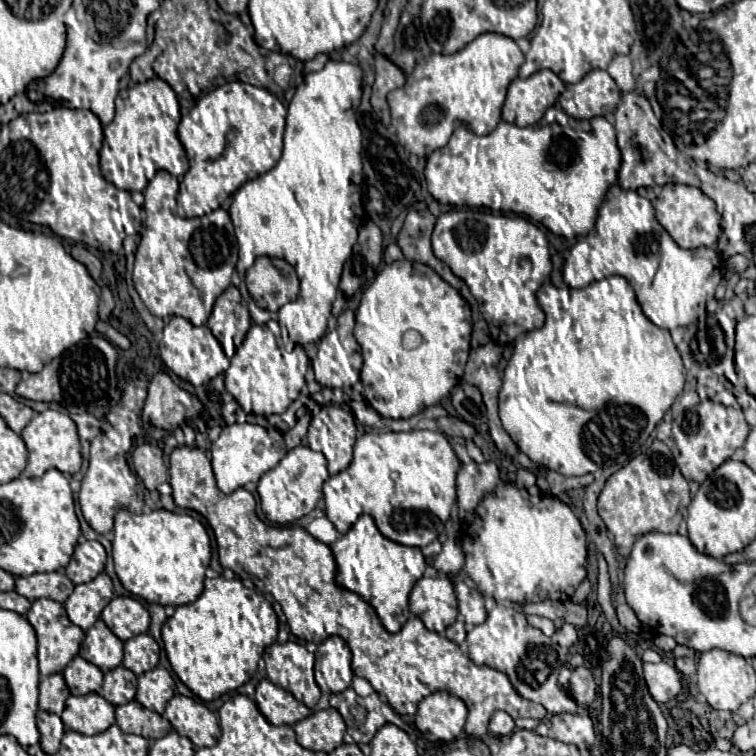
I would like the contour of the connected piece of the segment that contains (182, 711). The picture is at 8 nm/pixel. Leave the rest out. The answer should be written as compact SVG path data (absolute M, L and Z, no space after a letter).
M176 694L168 706L164 716L170 720L174 730L186 738L190 738L198 748L214 746L220 738L220 726L216 716L200 702Z

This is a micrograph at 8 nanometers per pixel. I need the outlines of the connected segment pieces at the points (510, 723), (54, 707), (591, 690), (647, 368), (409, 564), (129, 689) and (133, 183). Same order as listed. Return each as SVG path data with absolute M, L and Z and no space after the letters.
M500 710L492 714L490 724L488 724L488 730L490 730L492 734L496 734L496 736L506 736L506 734L510 734L514 728L516 728L516 726L514 726L514 720L512 720L506 712L500 712Z
M52 674L40 682L40 710L62 714L64 702L70 696L62 674Z
M578 666L572 670L572 678L568 684L568 694L582 706L588 706L596 696L596 682L592 672L586 666Z
M608 276L600 282L592 282L590 286L582 289L558 288L550 282L544 282L536 296L538 296L540 308L546 314L546 324L538 330L526 332L526 334L516 338L514 352L512 352L512 358L510 358L506 370L504 370L502 388L498 394L499 417L502 420L504 430L516 442L520 452L524 452L532 462L542 464L542 466L546 466L558 474L564 474L564 476L582 476L588 472L596 472L602 466L626 464L632 456L640 454L640 446L646 442L646 436L650 436L654 426L662 420L666 410L672 406L672 402L676 400L676 396L684 388L684 364L682 364L682 358L680 358L680 354L678 354L678 350L670 338L670 332L664 328L658 328L656 324L652 324L644 316L632 286L622 276Z
M362 514L346 534L342 534L334 544L330 544L330 548L338 564L338 586L360 594L368 604L374 606L384 628L388 632L398 632L410 616L410 590L426 570L426 560L420 548L402 546L398 542L384 538L368 514Z
M118 666L118 668L104 674L104 684L102 684L100 694L114 706L128 704L134 700L136 686L138 686L136 674L124 666Z
M160 78L120 90L116 98L116 118L104 127L100 150L100 168L107 181L128 192L142 191L158 170L168 170L172 176L182 176L188 170L177 132L181 108L177 94L172 92L174 90Z

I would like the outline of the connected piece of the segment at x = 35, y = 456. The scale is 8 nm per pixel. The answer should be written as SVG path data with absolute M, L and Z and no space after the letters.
M46 410L36 414L32 422L22 430L22 440L26 442L26 448L28 448L28 464L24 468L24 476L42 476L50 468L56 468L64 474L74 474L82 466L76 424L70 416L62 412Z

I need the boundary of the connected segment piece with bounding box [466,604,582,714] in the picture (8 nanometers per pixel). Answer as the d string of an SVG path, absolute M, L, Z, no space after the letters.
M498 604L488 614L484 624L478 624L468 632L466 644L468 656L474 664L484 664L508 674L516 692L526 700L542 704L548 714L558 714L562 710L582 712L580 706L572 698L568 698L568 694L562 694L562 690L556 686L558 672L562 666L562 662L558 660L558 644L544 636L542 630L532 628L526 622L526 616L520 610L514 610L514 606Z

